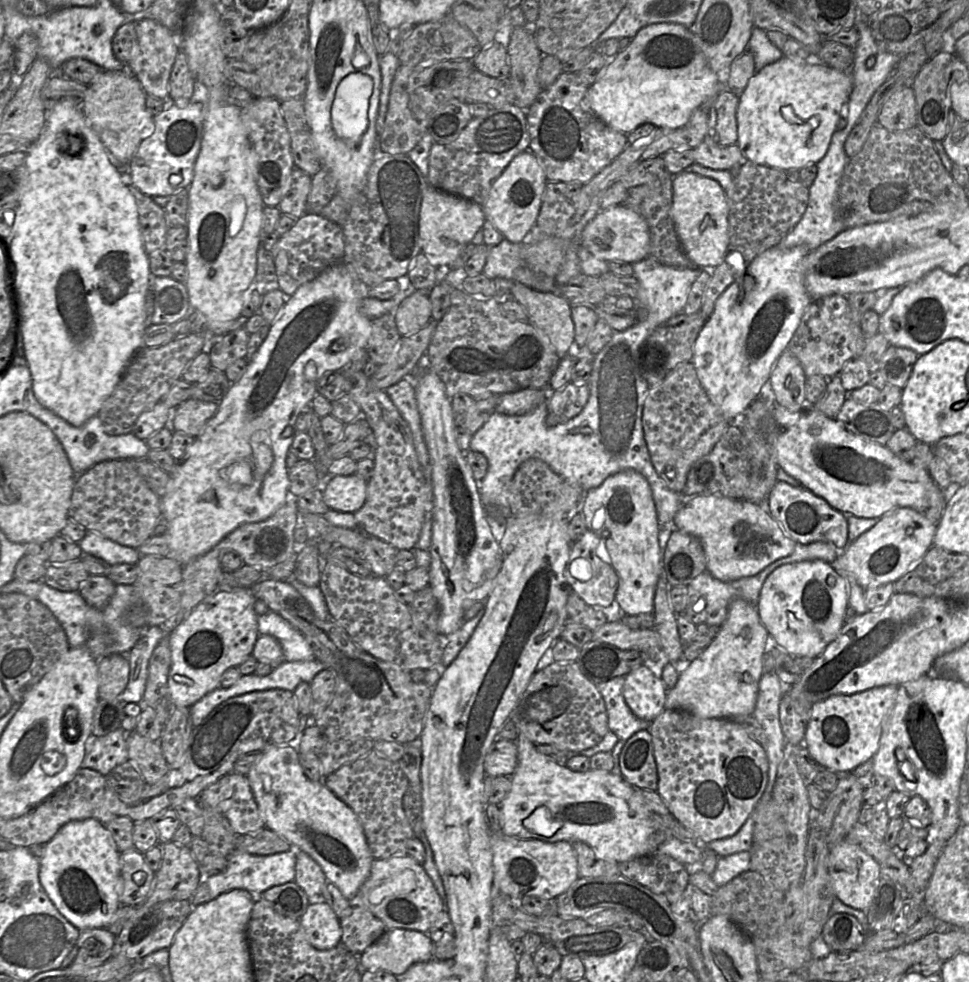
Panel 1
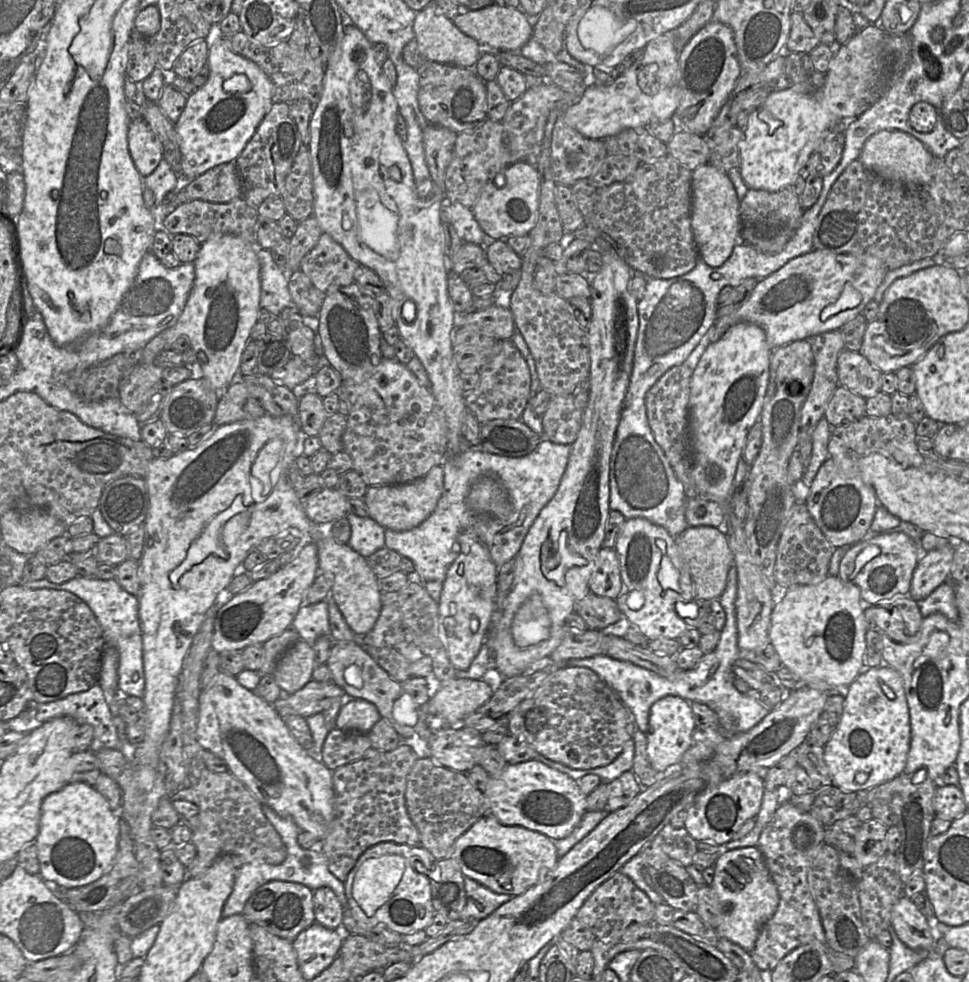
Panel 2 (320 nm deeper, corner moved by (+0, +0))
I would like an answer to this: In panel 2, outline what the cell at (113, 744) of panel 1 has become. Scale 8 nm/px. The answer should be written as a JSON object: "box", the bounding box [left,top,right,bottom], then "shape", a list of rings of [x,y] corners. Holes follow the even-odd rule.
{"box":[31,684,121,753],"shape":[[[95,684],[91,689],[85,692],[69,695],[55,702],[42,705],[35,705],[37,713],[34,722],[31,724],[31,729],[41,726],[43,723],[61,717],[69,717],[78,725],[89,724],[94,729],[94,736],[91,742],[89,751],[97,753],[104,748],[120,750],[121,742],[118,738],[112,715],[109,709],[110,698],[105,695],[99,684]]]}

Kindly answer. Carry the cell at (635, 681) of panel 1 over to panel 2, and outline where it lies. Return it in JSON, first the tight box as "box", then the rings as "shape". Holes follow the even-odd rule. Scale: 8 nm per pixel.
{"box":[647,695,696,773],"shape":[[[668,695],[656,701],[650,709],[647,735],[648,755],[652,767],[663,773],[669,766],[679,764],[692,743],[696,728],[690,703],[678,696]]]}

